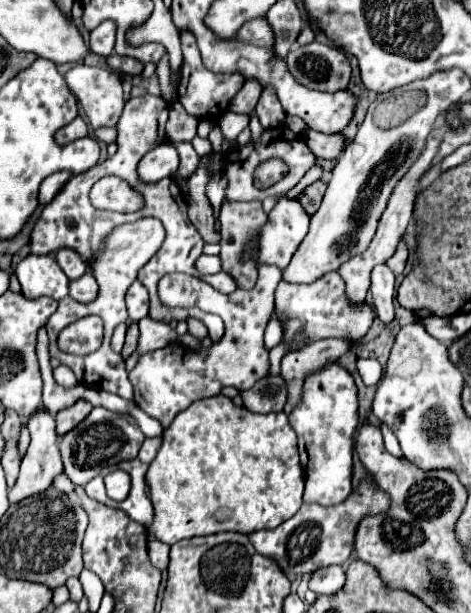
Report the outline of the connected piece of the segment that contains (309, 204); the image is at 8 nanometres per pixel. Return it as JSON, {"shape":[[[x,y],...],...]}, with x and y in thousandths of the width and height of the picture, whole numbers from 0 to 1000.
{"shape":[[[677,292],[677,295],[669,295],[665,302],[656,302],[643,315],[635,315],[626,325],[643,334],[643,341],[648,341],[656,351],[665,351],[665,347],[677,341],[677,334],[682,334],[682,325],[686,325],[690,308],[694,308],[694,299],[690,299],[686,292]]]}

